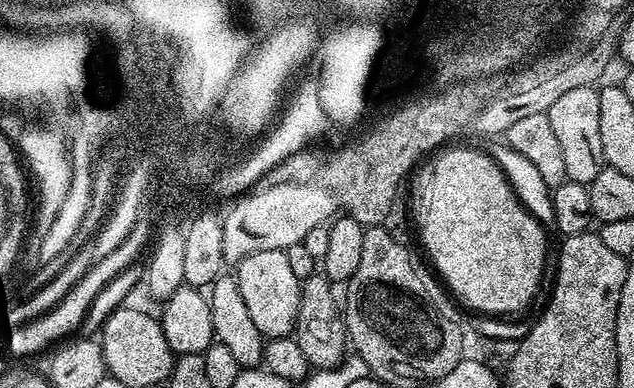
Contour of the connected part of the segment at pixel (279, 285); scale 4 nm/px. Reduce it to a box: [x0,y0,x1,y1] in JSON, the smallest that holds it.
[237,250,301,339]

